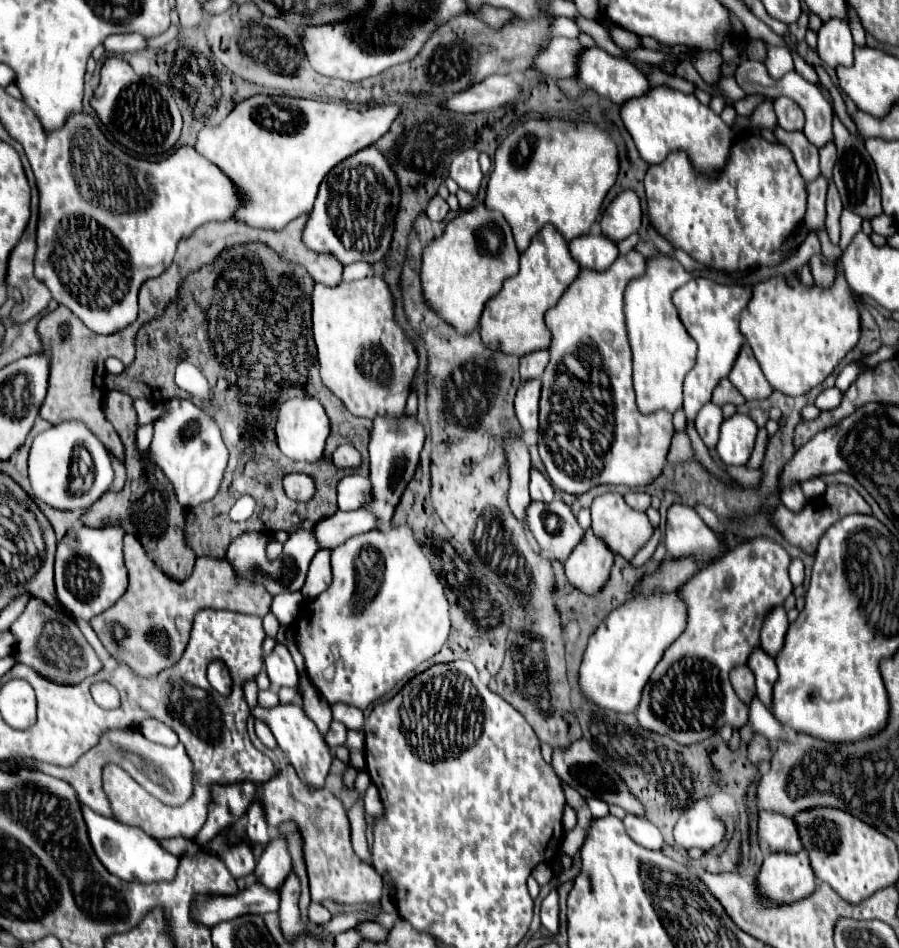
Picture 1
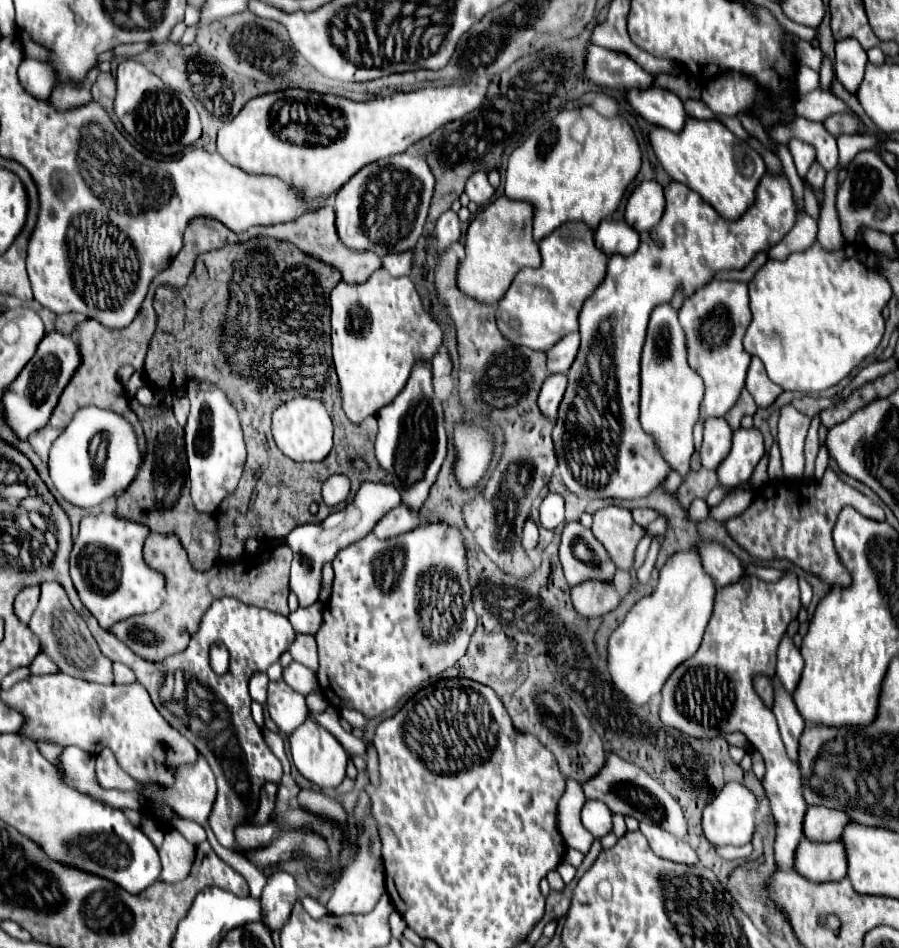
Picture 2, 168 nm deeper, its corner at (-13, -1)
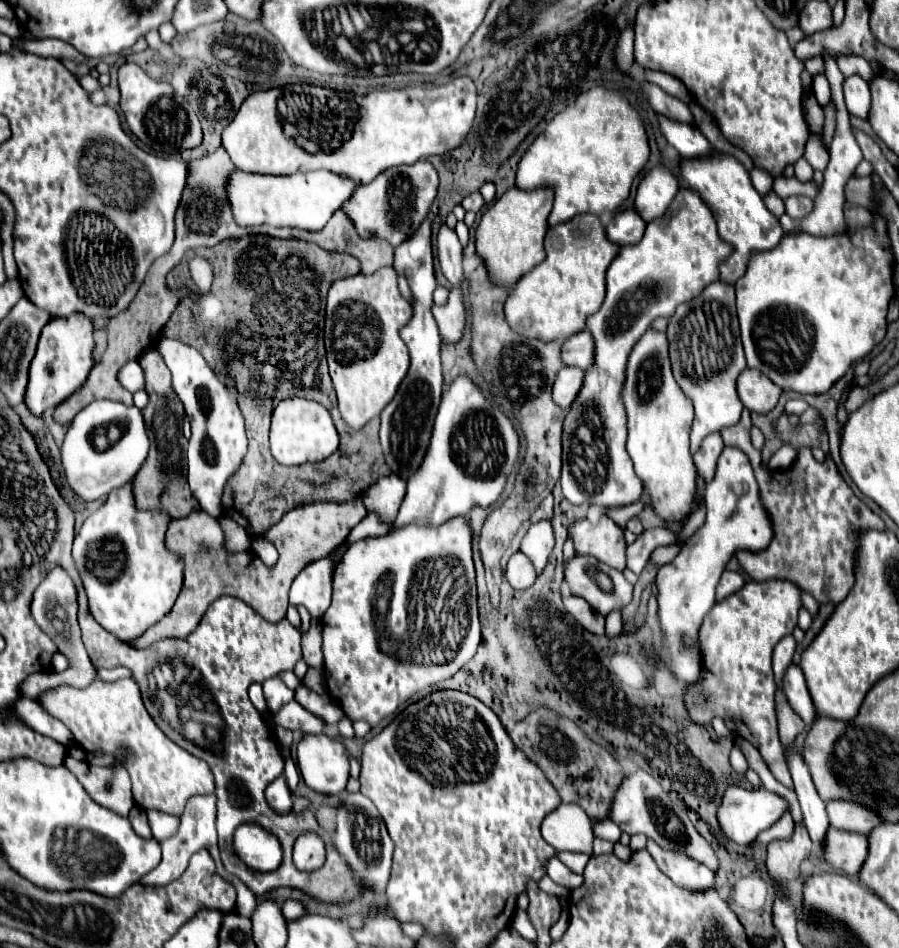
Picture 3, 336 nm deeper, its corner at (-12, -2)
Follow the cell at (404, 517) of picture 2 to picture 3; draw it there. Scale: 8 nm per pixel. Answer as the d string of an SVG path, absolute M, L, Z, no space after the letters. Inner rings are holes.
M457 376L441 398L427 456L417 472L407 478L407 494L395 528L405 524L439 526L455 516L467 516L475 506L493 506L503 494L517 458L519 434L513 422L487 400L471 378Z

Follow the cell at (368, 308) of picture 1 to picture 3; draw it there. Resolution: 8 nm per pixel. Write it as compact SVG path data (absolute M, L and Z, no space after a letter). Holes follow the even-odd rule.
M381 268L373 274L359 272L331 284L325 310L327 364L341 416L353 430L361 430L371 418L379 416L405 378L409 350L399 330L411 316L413 308L399 292L397 272L393 268Z

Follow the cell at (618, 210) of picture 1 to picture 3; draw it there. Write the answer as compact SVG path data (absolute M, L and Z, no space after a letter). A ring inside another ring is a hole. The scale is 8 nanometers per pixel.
M663 166L651 168L641 180L635 196L635 210L645 222L651 222L665 214L671 200L679 190L677 178Z

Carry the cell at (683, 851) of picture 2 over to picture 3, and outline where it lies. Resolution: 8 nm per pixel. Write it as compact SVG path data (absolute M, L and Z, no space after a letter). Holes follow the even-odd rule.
M653 840L647 842L647 850L659 870L669 876L675 884L679 884L679 888L701 892L715 886L715 874L707 866L691 860L687 854L663 850Z

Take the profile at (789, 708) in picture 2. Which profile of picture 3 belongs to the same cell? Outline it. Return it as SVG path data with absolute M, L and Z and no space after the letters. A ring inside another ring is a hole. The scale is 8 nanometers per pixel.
M795 752L789 758L789 770L791 770L795 794L799 798L799 804L801 804L803 816L805 816L807 832L809 832L817 852L821 852L825 834L829 830L829 818L827 818L827 812L825 812L825 802L819 798L805 762Z

